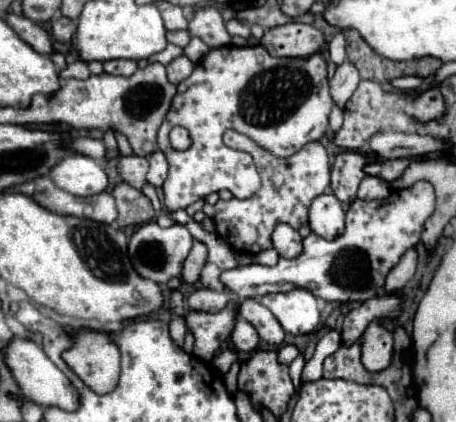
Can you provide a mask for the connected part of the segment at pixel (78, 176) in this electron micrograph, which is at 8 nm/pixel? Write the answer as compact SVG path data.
M71 153L57 163L51 169L51 179L57 187L81 197L103 193L109 185L105 167L81 153Z

